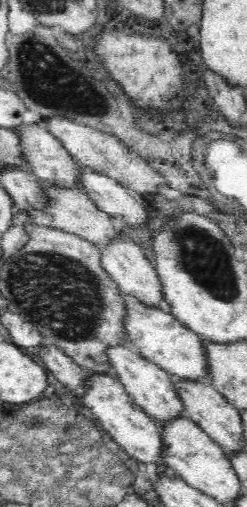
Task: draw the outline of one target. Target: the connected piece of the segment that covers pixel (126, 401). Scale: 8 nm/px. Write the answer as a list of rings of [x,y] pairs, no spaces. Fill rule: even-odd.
[[[91,373],[79,395],[101,427],[115,439],[116,446],[119,446],[130,460],[150,464],[152,468],[162,463],[163,427],[133,403],[117,376]]]

